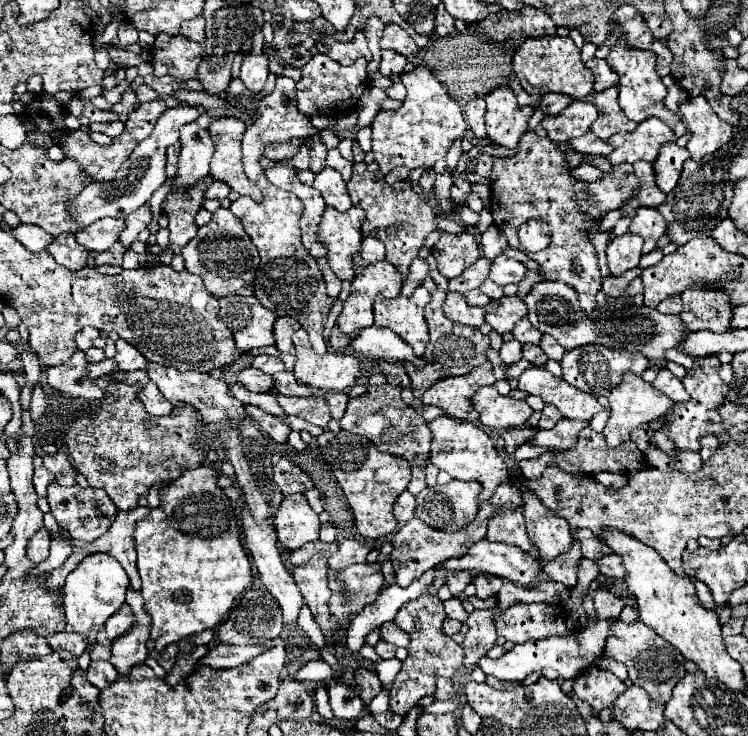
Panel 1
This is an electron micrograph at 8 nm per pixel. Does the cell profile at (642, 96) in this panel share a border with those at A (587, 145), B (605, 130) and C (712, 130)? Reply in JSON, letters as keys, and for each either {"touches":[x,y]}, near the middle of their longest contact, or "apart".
{"A":"apart","B":{"touches":[622,109]},"C":{"touches":[682,120]}}

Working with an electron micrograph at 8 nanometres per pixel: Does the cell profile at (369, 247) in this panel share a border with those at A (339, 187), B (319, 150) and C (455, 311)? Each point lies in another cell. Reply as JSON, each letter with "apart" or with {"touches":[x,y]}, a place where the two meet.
{"A":"apart","B":"apart","C":"apart"}

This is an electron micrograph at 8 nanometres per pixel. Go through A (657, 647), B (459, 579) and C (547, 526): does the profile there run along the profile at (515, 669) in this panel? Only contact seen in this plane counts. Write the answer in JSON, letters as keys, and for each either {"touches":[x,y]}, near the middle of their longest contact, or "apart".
{"A":{"touches":[608,636]},"B":"apart","C":"apart"}

